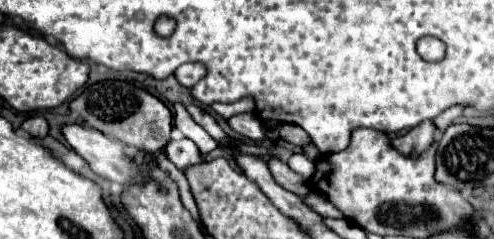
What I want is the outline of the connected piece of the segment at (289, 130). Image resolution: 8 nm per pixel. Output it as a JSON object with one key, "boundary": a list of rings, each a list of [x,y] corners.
{"boundary":[[[282,124],[280,126],[280,138],[290,142],[290,144],[294,144],[294,146],[300,146],[300,148],[312,144],[310,136],[300,126],[296,126],[296,124]]]}

